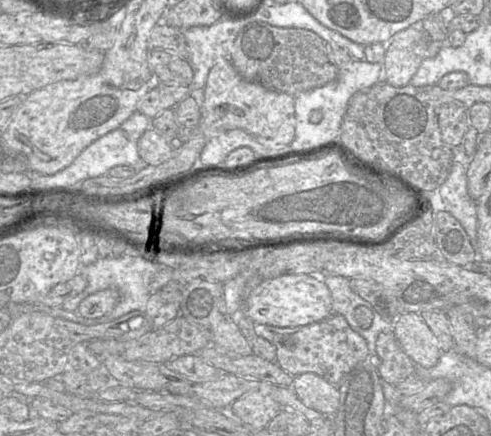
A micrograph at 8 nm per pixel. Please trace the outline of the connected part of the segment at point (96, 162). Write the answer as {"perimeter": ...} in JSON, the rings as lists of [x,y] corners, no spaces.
{"perimeter":[[[135,111],[118,128],[93,141],[63,170],[52,175],[43,175],[32,171],[23,173],[30,175],[30,178],[33,180],[31,188],[37,188],[79,185],[83,180],[104,175],[109,169],[116,166],[141,167],[146,164],[143,163],[139,156],[137,143],[141,135],[150,126],[151,119],[145,114]]]}

